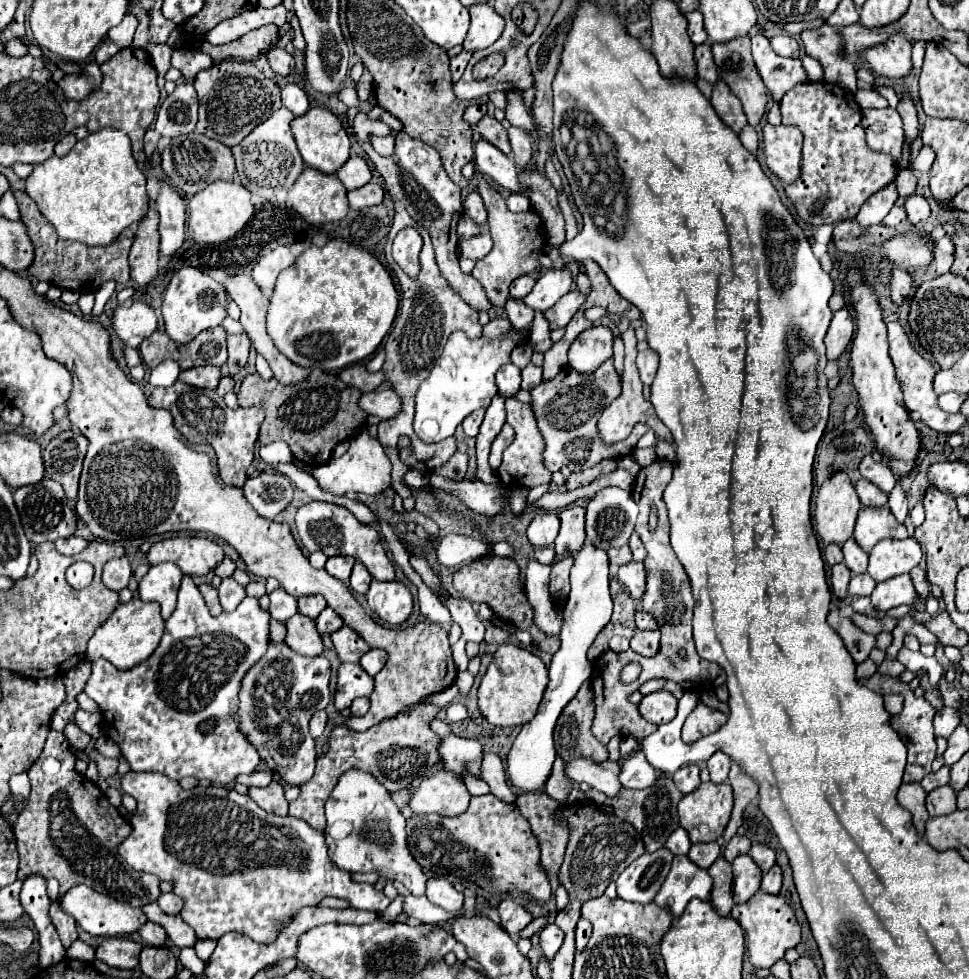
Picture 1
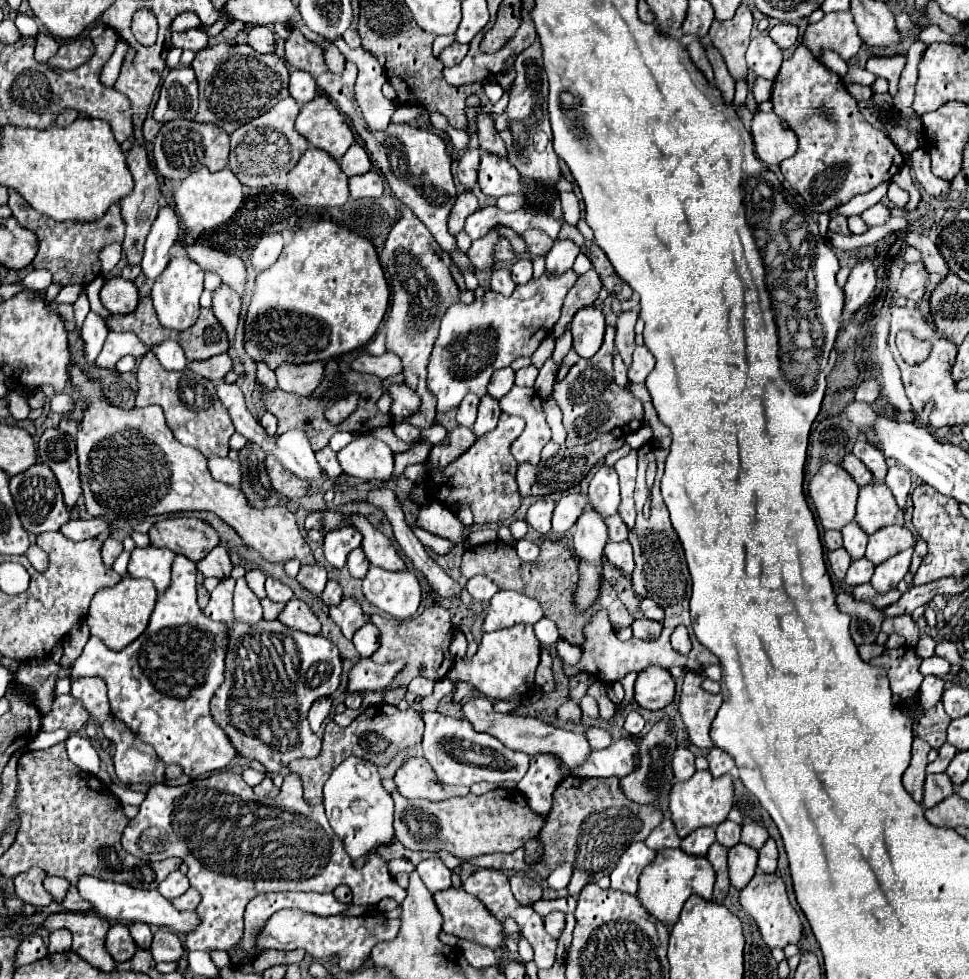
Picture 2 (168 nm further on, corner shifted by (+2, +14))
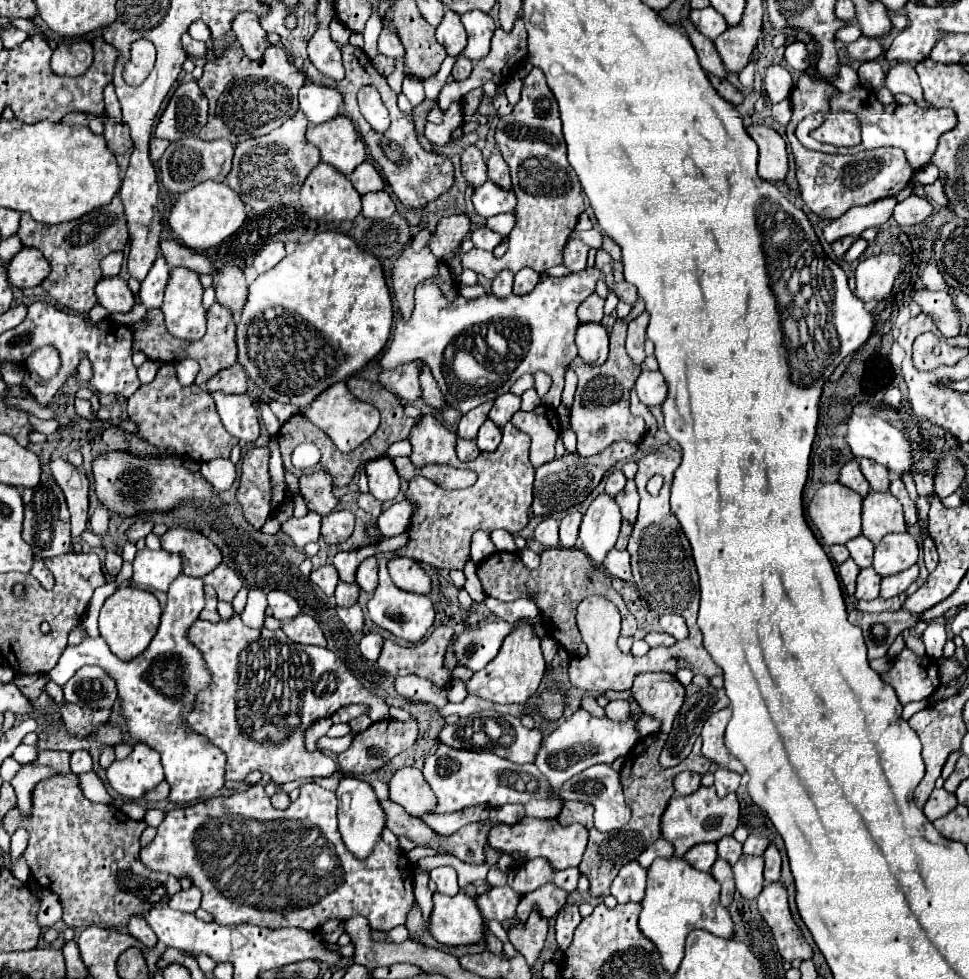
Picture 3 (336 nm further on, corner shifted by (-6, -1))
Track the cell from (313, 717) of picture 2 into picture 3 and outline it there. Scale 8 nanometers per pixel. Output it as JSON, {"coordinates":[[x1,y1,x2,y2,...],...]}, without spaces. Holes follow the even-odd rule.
{"coordinates":[[322,718,322,720,316,720,314,724,310,724,310,728,306,730,306,750,308,752,314,752,316,748,316,740,326,736,326,732,330,730,332,726,332,720,330,718]]}

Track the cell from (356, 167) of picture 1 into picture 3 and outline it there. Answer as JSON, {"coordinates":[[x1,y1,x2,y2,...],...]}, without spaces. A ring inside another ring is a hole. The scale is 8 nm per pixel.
{"coordinates":[[362,162,352,174,350,180,354,184,354,188,364,196,368,192,378,192,384,188,384,180,380,176,380,172,370,164,370,162]]}

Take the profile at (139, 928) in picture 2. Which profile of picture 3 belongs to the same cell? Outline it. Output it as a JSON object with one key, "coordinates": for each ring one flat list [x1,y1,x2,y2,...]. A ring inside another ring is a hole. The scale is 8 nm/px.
{"coordinates":[[130,916,126,928,134,938,144,942,148,948,152,948,158,942,158,938,154,936,154,930,146,924,146,920,142,920,142,916]]}

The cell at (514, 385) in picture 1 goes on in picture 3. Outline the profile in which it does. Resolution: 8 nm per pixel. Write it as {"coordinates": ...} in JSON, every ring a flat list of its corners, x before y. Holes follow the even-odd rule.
{"coordinates":[[506,392,506,394,502,394,502,396,498,396,498,398,494,400,494,408,490,410,490,416,488,416,488,418,490,418,498,428,502,428,506,422,510,422,510,418,512,418,518,410,520,410,520,396]]}

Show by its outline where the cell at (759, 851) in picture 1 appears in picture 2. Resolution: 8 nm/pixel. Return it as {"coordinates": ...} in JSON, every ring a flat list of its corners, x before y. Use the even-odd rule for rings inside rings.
{"coordinates":[[750,823,742,827,742,843,754,847,754,849,762,849,762,845,768,841,768,831,764,827,760,827,758,823]]}

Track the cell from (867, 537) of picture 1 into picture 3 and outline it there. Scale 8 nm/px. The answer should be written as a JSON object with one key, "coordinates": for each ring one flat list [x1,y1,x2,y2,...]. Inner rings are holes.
{"coordinates":[[870,492,862,504,862,534,878,544,892,532,906,532,902,506,890,492]]}

